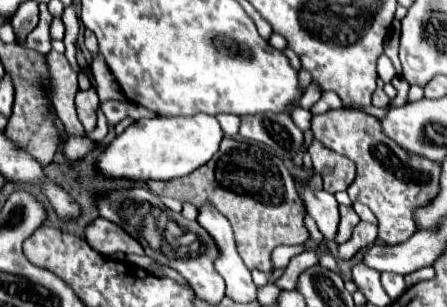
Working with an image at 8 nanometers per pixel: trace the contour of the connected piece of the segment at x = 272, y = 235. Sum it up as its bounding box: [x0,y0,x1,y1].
[145,136,309,274]

